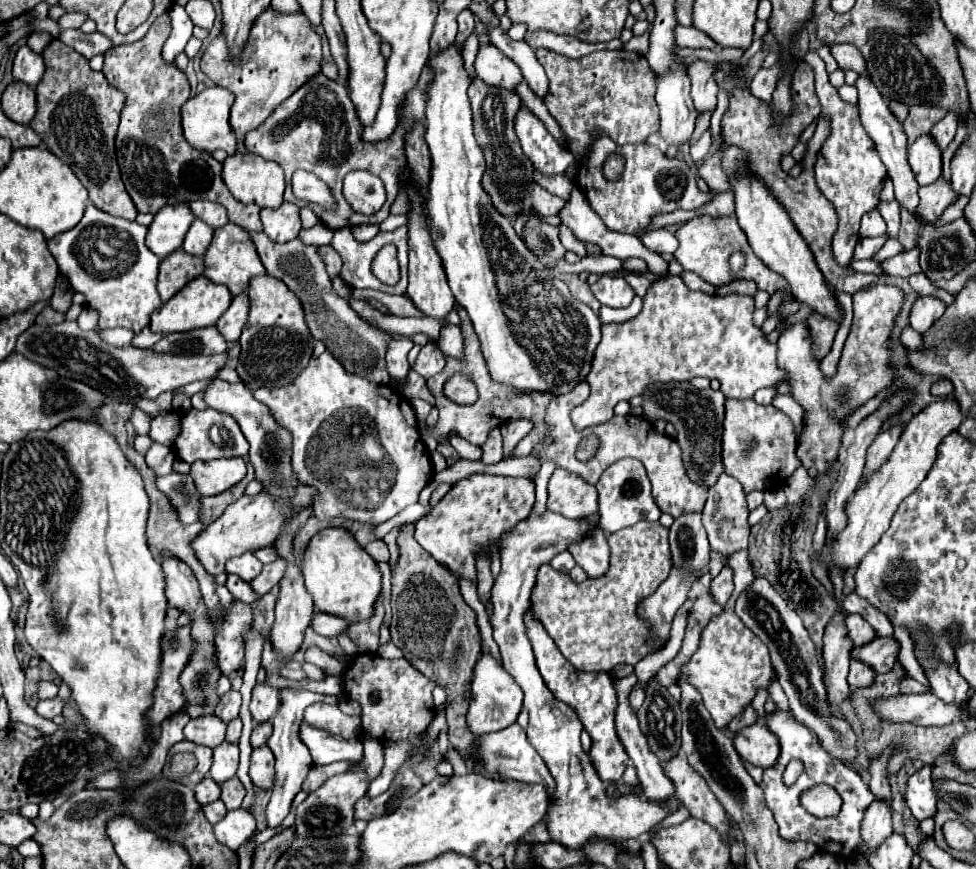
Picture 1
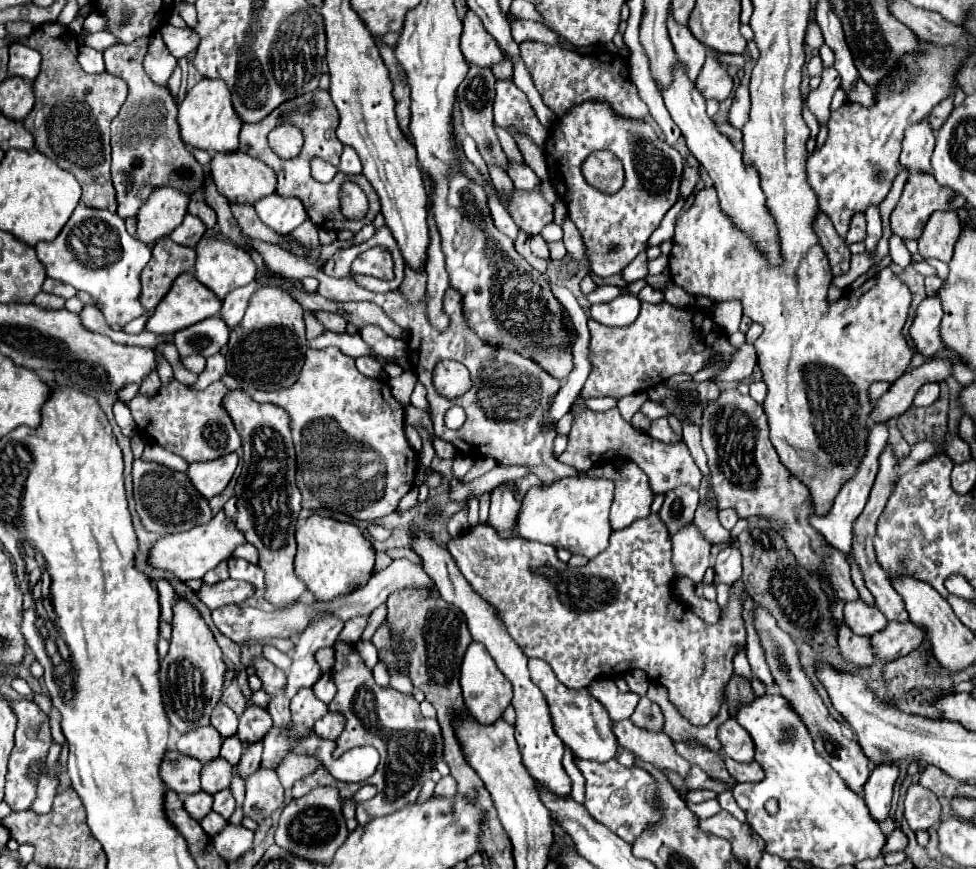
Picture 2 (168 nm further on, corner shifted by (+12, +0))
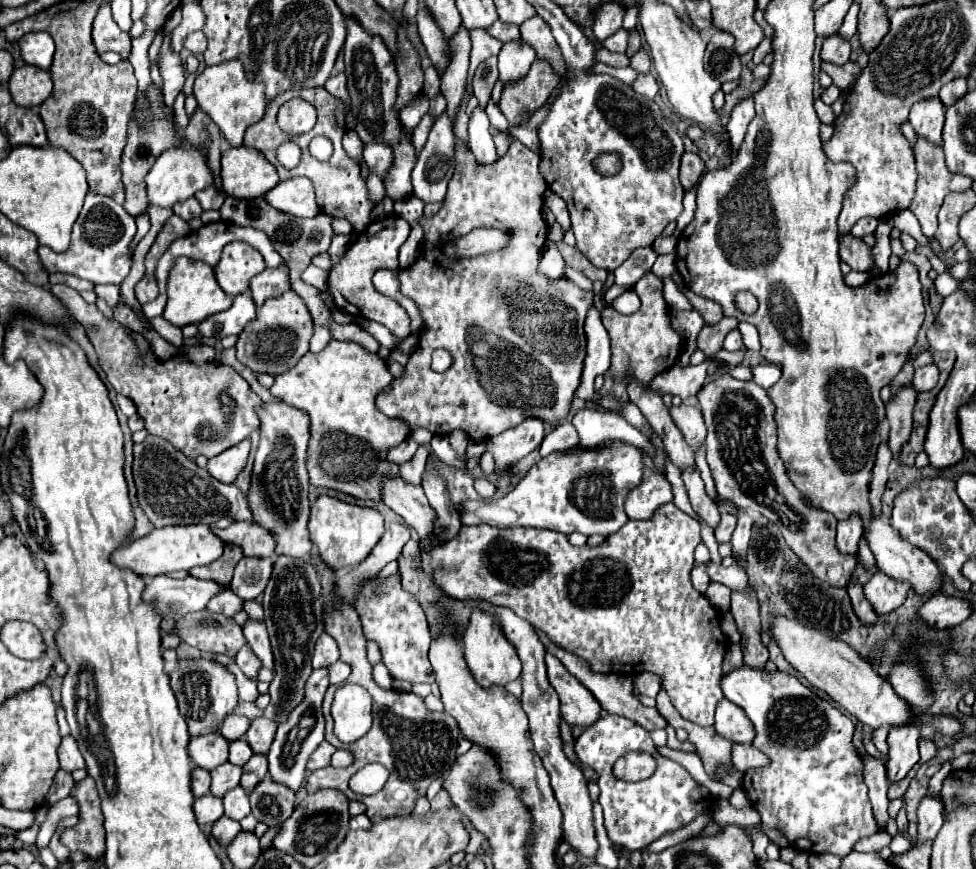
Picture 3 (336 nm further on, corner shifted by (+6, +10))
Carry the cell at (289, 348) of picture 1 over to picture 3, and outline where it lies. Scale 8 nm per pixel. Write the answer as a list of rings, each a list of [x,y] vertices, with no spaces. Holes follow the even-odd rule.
[[[288,290],[280,298],[270,298],[264,302],[264,306],[258,308],[258,318],[238,336],[238,360],[256,374],[284,374],[308,352],[312,332],[314,324],[304,300],[294,290]]]

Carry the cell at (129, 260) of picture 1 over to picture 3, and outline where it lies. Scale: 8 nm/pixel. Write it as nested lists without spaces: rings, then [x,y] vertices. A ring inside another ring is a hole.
[[[88,192],[82,212],[72,230],[72,244],[66,252],[54,252],[48,246],[38,248],[40,262],[48,274],[62,272],[74,274],[94,284],[120,284],[132,266],[132,252],[128,250],[130,240],[136,234],[136,220],[112,198]]]

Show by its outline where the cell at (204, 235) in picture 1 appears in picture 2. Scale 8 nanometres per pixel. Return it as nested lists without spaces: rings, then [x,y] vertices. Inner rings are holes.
[[[186,214],[186,216],[184,216],[184,222],[170,234],[170,238],[172,238],[176,244],[196,248],[198,240],[202,238],[204,232],[206,232],[206,226],[202,224],[202,220],[196,218],[196,216],[192,216],[192,214]]]

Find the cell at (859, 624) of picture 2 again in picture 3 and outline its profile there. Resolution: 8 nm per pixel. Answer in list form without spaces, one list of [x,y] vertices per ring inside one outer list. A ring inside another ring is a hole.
[[[876,572],[864,584],[864,594],[874,606],[876,614],[890,614],[892,610],[902,606],[908,590],[910,590],[908,582],[896,582],[894,578],[884,576],[884,572]]]

